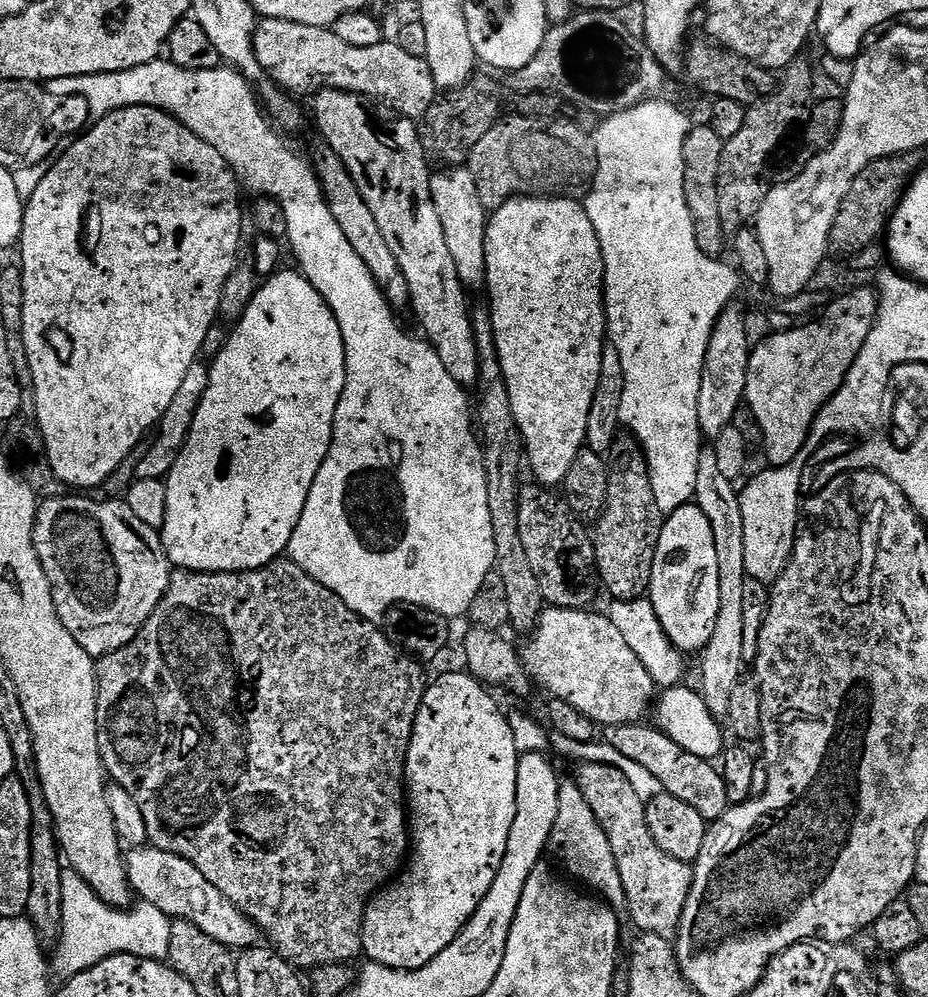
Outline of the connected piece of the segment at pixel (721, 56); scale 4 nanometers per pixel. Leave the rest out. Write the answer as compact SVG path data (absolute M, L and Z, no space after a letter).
M701 38L687 45L686 48L686 76L692 79L692 84L700 92L705 92L708 98L717 100L729 100L730 102L738 102L745 106L759 104L776 91L778 83L777 77L773 75L769 69L758 66L754 62L750 62L746 58L742 58L738 54L734 54L729 48L721 48L719 44L707 39Z

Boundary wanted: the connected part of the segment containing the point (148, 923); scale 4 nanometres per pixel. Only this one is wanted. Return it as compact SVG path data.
M66 870L62 874L62 918L64 919L64 932L60 935L55 945L56 956L60 959L61 977L77 976L86 968L93 968L98 962L102 962L111 956L141 956L147 960L167 961L170 954L170 926L172 920L158 910L153 904L137 903L127 910L112 907L94 892L77 872Z

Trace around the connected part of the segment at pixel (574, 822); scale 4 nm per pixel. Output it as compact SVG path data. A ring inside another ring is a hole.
M575 782L561 783L558 790L558 818L554 818L554 830L548 839L547 851L576 880L581 880L588 888L593 888L595 895L607 905L626 905L626 894L622 890L622 874L618 874L618 861L614 858L614 850L610 846L610 838L606 838L606 830L598 826L598 818L594 818L594 810L590 810L590 802L586 802L586 794Z

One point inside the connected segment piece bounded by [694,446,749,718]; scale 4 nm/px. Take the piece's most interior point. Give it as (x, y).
(722, 663)

